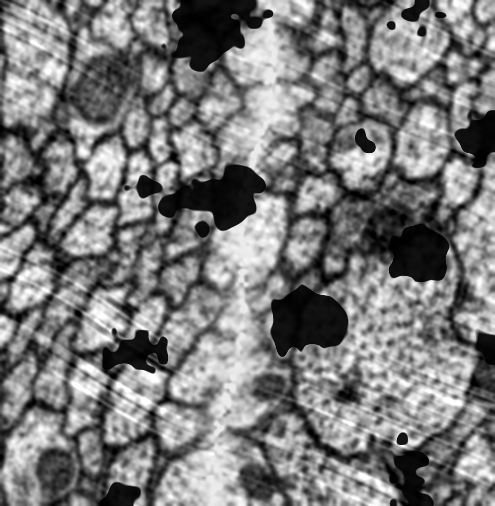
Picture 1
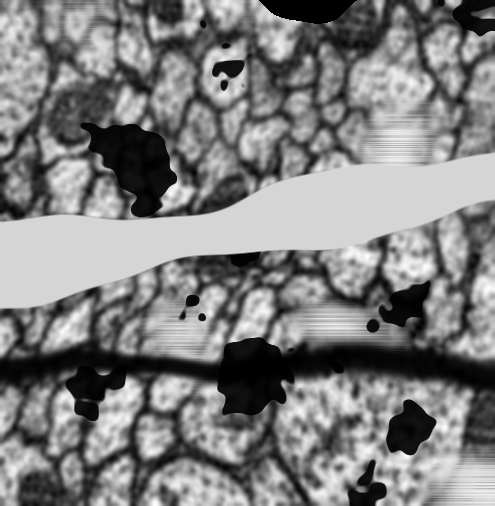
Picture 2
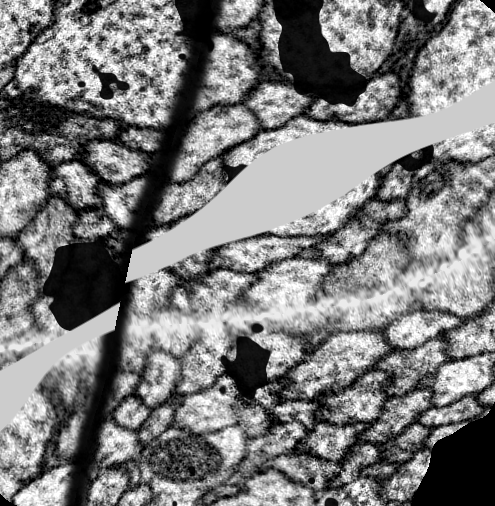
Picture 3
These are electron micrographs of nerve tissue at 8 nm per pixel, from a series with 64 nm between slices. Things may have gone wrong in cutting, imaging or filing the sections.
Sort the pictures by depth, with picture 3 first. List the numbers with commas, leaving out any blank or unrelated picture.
3, 1, 2

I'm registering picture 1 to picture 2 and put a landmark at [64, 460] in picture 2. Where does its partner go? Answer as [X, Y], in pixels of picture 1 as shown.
[81, 441]

